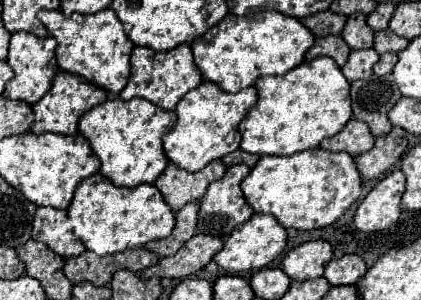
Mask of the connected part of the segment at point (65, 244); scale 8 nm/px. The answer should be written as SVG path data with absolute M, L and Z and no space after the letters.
M48 206L38 208L34 214L32 240L44 242L58 256L62 256L62 254L80 256L86 250L84 244L74 236L66 210L56 210L56 208L48 208Z

